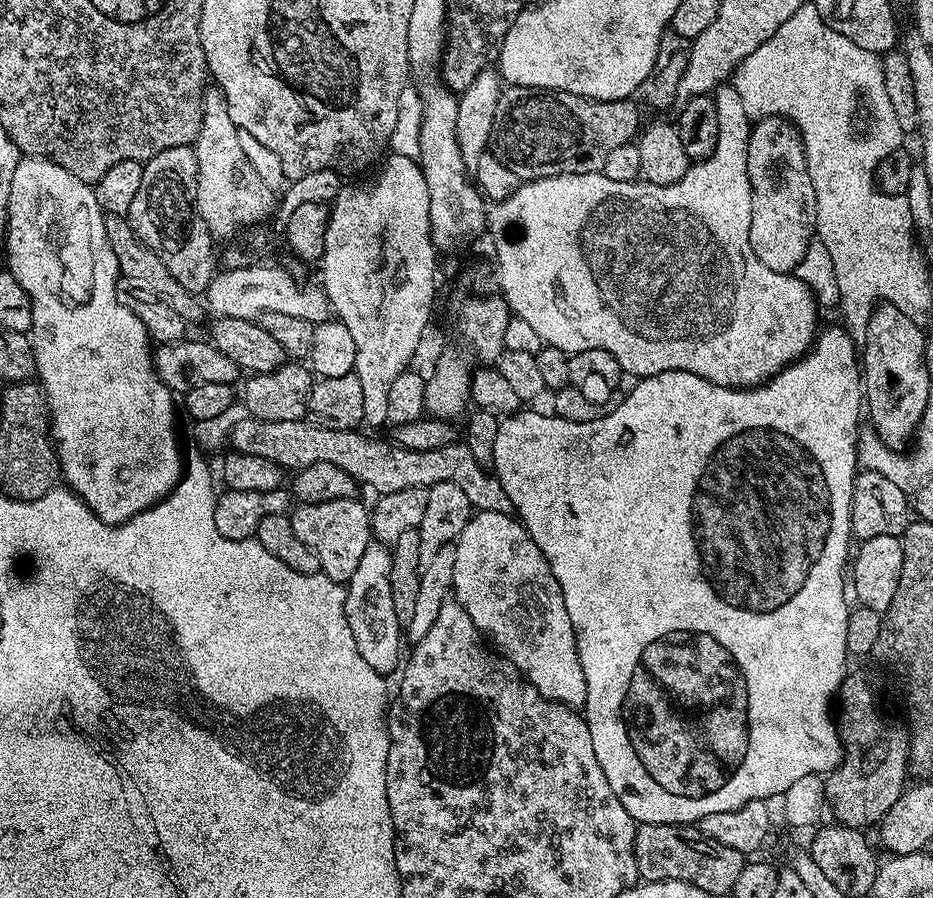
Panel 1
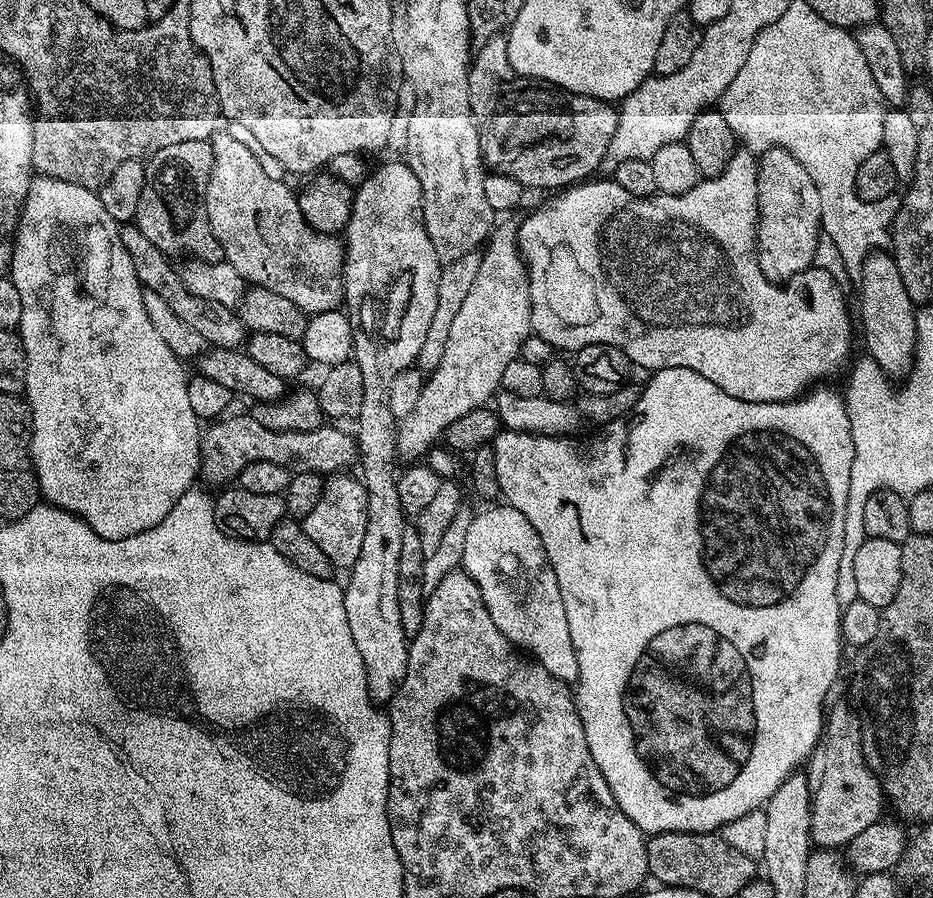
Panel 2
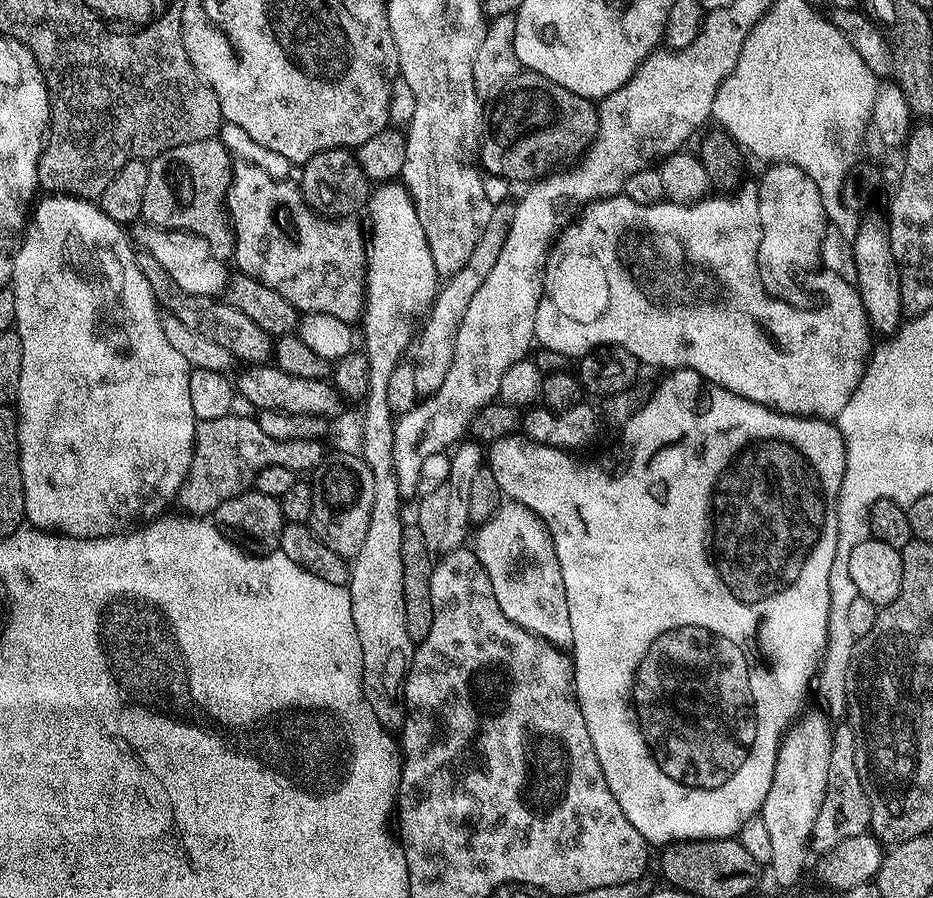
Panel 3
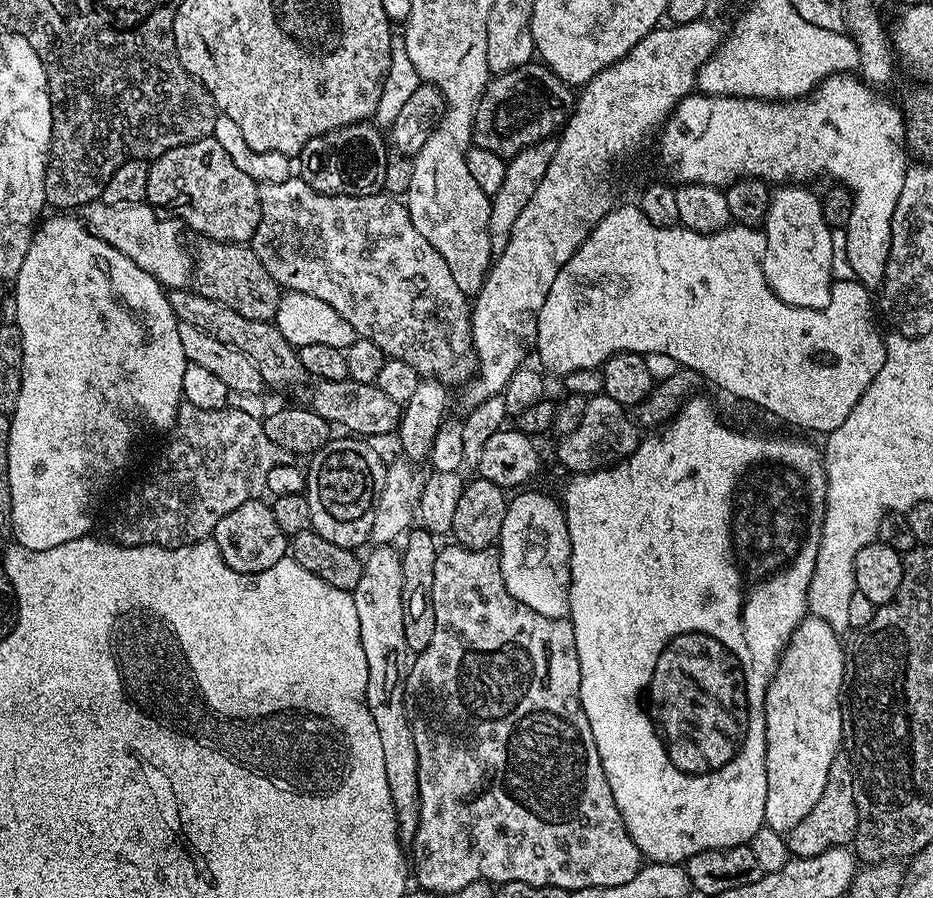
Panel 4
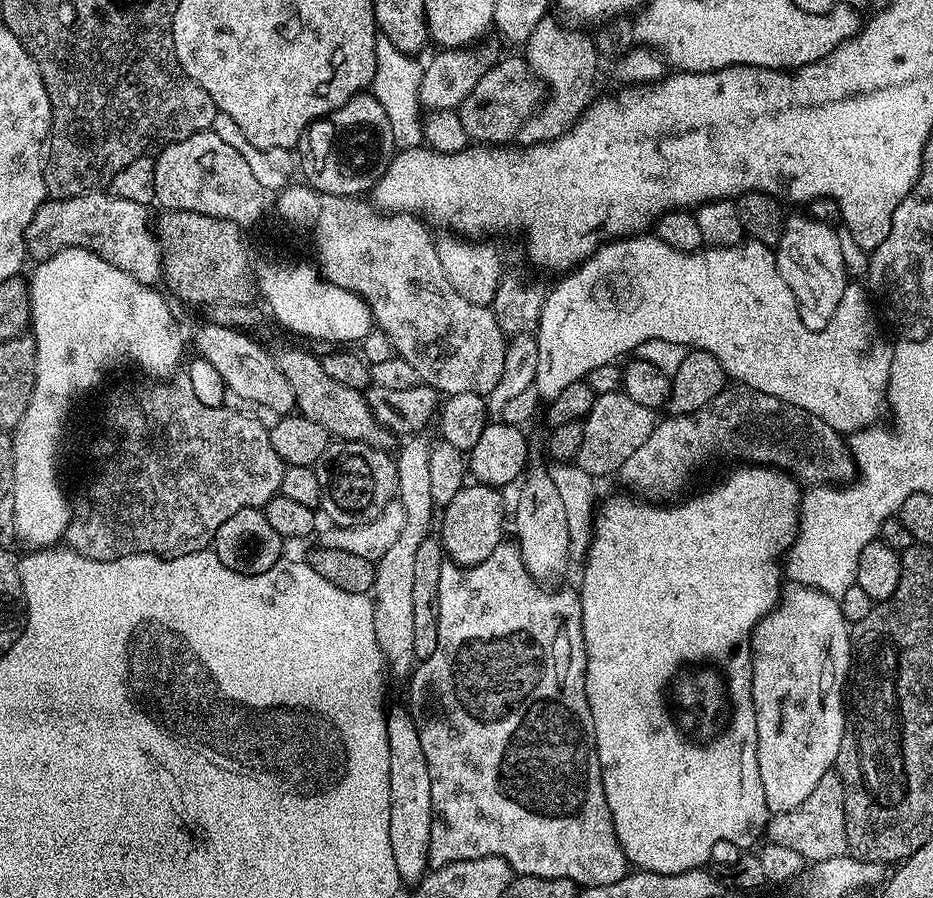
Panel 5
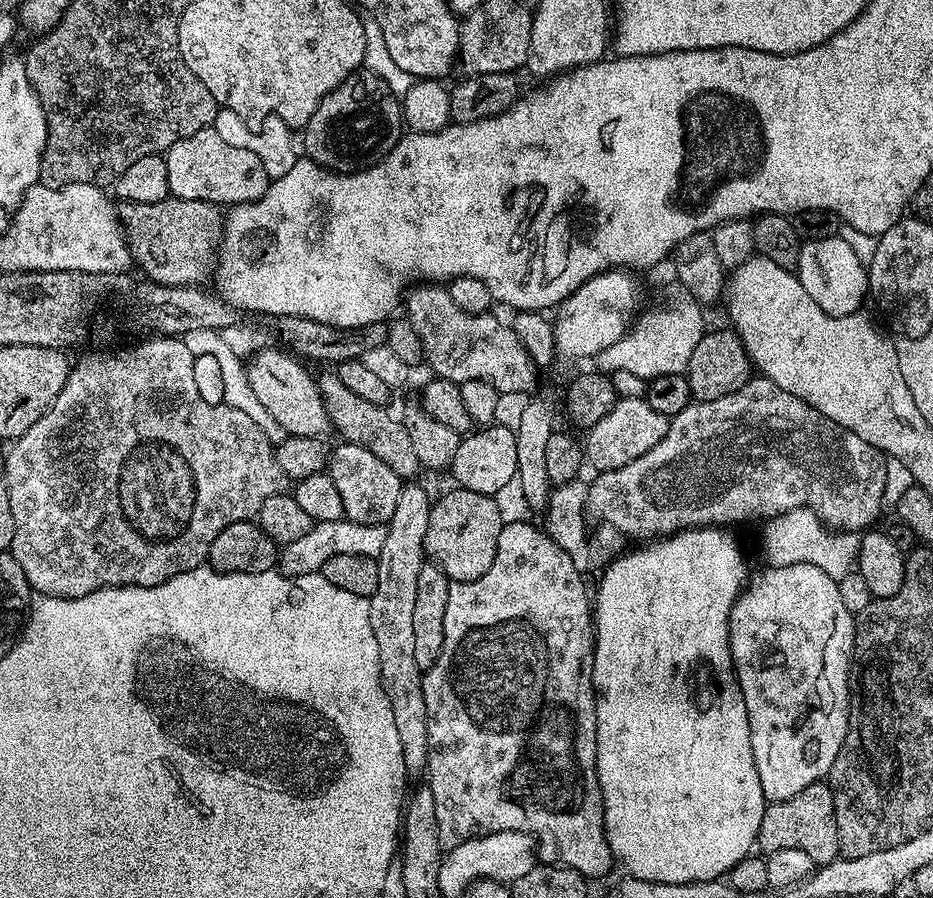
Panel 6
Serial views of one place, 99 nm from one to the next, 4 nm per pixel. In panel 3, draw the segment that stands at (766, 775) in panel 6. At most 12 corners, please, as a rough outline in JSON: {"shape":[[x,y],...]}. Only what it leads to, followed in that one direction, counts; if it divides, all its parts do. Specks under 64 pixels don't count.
{"shape":[[823,711],[785,731],[758,815],[771,867],[796,880],[826,798]]}

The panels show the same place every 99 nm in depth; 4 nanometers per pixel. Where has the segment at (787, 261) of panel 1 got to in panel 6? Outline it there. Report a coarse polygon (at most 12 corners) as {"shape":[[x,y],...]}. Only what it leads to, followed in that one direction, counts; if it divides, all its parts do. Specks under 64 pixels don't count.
{"shape":[[838,234],[803,241],[794,271],[831,316],[859,313],[865,261]]}

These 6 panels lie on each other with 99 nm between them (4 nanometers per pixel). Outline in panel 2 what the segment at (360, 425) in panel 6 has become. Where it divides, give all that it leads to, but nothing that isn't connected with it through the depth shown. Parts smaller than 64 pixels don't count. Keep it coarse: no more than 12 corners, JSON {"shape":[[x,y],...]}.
{"shape":[[135,222],[122,246],[141,285],[198,330],[205,345],[239,349],[233,309],[190,294],[177,265]]}

